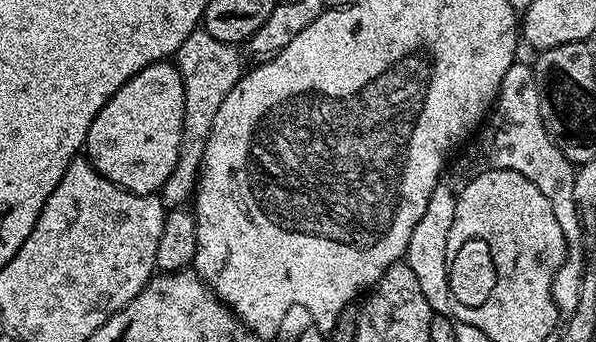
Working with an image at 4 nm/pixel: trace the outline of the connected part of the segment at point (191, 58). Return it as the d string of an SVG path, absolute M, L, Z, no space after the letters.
M197 28L180 45L173 59L184 85L183 133L180 135L179 158L159 192L159 198L166 210L180 210L186 206L196 192L200 175L203 151L214 125L215 114L243 74L240 51L234 44L218 41L204 28Z

